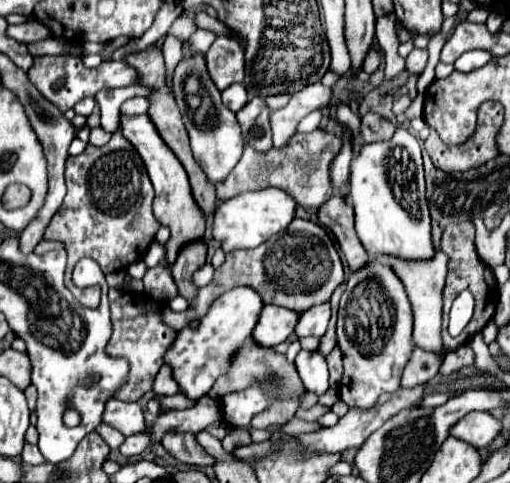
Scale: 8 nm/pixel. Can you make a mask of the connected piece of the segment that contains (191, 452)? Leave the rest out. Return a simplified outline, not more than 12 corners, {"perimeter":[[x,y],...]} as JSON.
{"perimeter":[[168,434],[164,450],[188,466],[214,466],[192,434]]}

